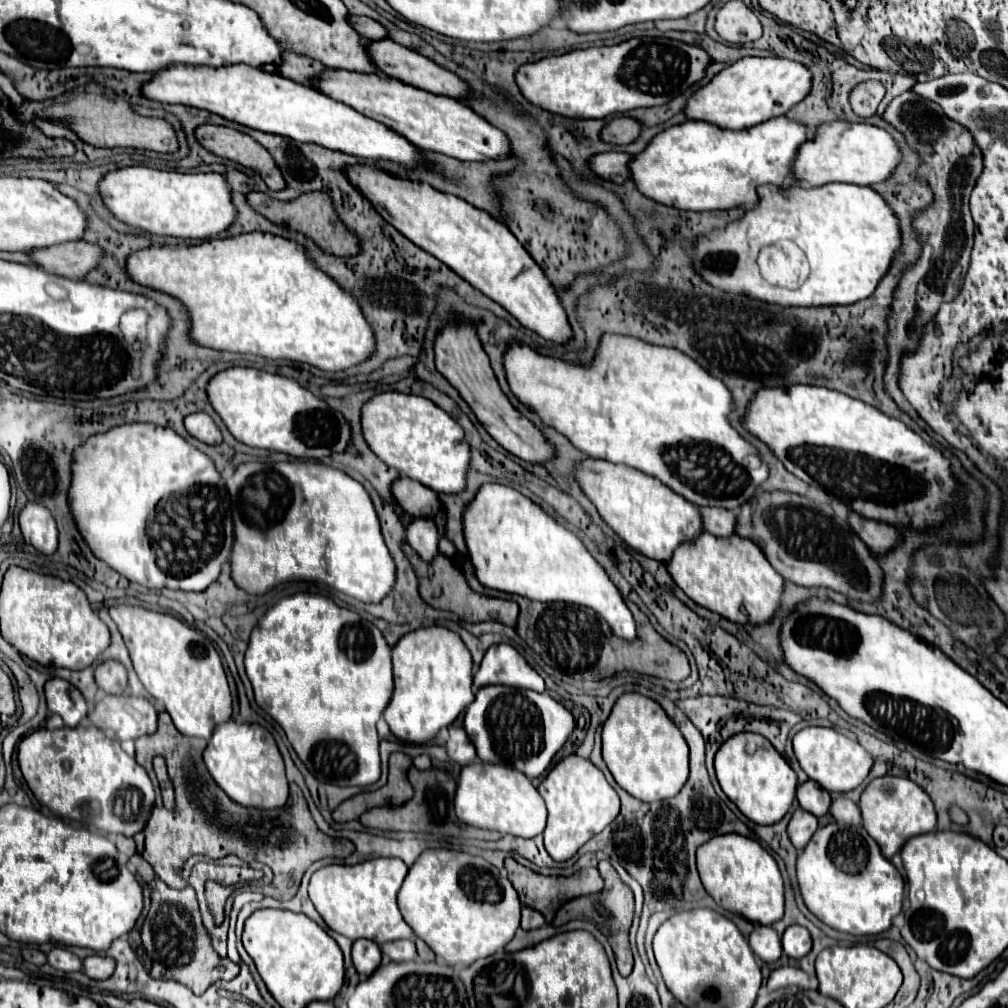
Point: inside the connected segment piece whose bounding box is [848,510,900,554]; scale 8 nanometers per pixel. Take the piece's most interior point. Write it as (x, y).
(879, 536)

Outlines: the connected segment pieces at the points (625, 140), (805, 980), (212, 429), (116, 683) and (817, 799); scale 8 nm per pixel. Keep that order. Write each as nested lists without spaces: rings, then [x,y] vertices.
[[[624,116],[612,118],[610,124],[606,124],[600,130],[600,138],[606,144],[630,144],[638,138],[638,134],[640,134],[640,124],[632,118],[624,118]]]
[[[782,966],[772,970],[768,978],[768,988],[778,990],[784,986],[800,986],[800,988],[818,988],[818,980],[814,976],[808,976],[804,970],[794,966]]]
[[[204,412],[190,414],[190,416],[184,418],[184,424],[186,424],[188,434],[194,436],[196,440],[200,440],[208,446],[222,444],[222,434],[220,434],[218,426],[214,424],[214,420],[208,414],[204,414]]]
[[[104,660],[96,666],[96,684],[108,694],[122,694],[128,686],[126,668],[118,660]]]
[[[806,780],[804,784],[800,784],[796,790],[796,798],[798,798],[800,806],[814,816],[824,816],[830,808],[830,800],[832,800],[830,794],[822,786],[818,786],[818,782],[814,782],[814,780]]]

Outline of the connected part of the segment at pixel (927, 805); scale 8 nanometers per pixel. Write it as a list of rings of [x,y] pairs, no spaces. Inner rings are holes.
[[[898,776],[874,778],[864,788],[858,806],[862,810],[866,832],[878,842],[886,858],[892,858],[908,838],[932,832],[936,828],[936,812],[934,804],[930,802],[930,796],[916,782],[908,778],[898,778]]]

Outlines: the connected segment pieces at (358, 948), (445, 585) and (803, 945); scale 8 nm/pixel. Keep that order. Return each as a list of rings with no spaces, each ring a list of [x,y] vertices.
[[[356,940],[352,946],[352,960],[358,974],[370,976],[380,966],[380,960],[382,960],[380,946],[372,940]]]
[[[404,542],[402,544],[402,552],[406,554],[406,558],[410,560],[416,576],[418,576],[418,592],[422,596],[422,600],[434,608],[440,610],[452,610],[456,612],[462,620],[466,622],[484,622],[484,620],[498,620],[506,626],[514,626],[516,618],[518,618],[518,604],[510,602],[510,600],[500,600],[500,598],[490,598],[484,594],[478,594],[474,590],[470,590],[470,586],[466,584],[462,572],[458,570],[458,566],[446,558],[444,554],[436,554],[434,562],[426,564],[418,558],[418,554]]]
[[[802,926],[786,928],[786,932],[782,934],[782,948],[784,948],[784,954],[788,954],[790,958],[796,958],[796,960],[804,958],[812,948],[810,932]]]

